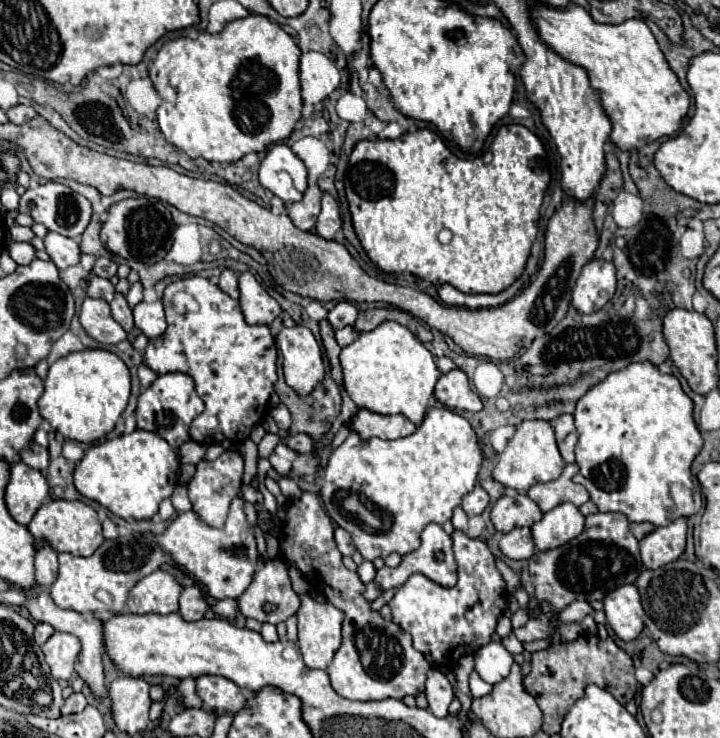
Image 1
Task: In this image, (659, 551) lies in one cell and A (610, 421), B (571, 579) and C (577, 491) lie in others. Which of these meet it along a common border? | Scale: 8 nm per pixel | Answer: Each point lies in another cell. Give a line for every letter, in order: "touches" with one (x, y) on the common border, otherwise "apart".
A: touches (672, 521)
B: touches (640, 555)
C: apart

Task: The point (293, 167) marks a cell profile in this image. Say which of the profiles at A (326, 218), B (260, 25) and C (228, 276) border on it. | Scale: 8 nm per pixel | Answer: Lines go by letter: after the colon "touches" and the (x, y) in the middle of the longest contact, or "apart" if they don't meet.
A: apart
B: touches (272, 144)
C: apart

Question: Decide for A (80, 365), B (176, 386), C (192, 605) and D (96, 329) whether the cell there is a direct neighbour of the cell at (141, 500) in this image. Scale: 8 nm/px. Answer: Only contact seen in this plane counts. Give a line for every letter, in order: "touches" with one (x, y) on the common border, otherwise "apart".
A: touches (97, 442)
B: touches (159, 436)
C: apart
D: apart

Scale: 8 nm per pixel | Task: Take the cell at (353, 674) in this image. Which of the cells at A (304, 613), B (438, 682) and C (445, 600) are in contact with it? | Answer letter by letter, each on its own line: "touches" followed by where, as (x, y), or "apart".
A: touches (341, 630)
B: touches (425, 678)
C: touches (412, 642)

